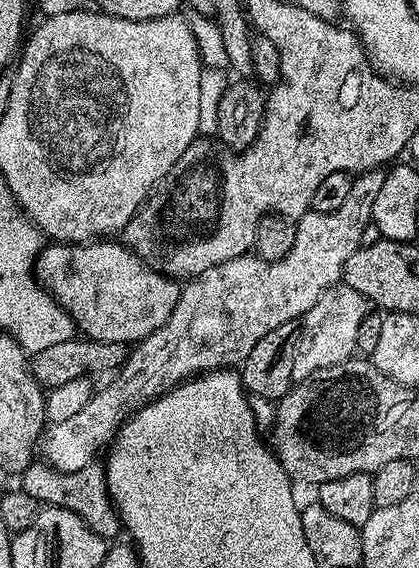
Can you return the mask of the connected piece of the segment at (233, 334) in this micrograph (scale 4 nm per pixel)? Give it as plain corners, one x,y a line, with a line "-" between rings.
384,170
362,171
353,179
347,201
337,211
319,213
309,210
302,219
296,220
295,245
291,245
291,253
281,259
269,263
265,259
258,259
253,253
241,255
205,271
198,278
188,280
180,288
171,317
162,327
155,329
155,333
132,348
128,361
110,378
114,379
102,391
94,390
87,405
83,405
79,413
67,417
67,421
52,424
44,432
39,444
40,458
57,471
73,471
87,466
94,462
93,454
96,451
104,452
112,444
122,423
134,409
152,403
182,381
206,373
217,373
222,369
236,368
244,363
257,342
271,333
271,329
279,329
279,325
300,320
311,309
311,305
319,301
326,289
341,283
343,265
347,265
347,257
351,257
351,253
355,253
355,249
361,246
363,229
367,229
373,218
375,196
379,194
384,180

